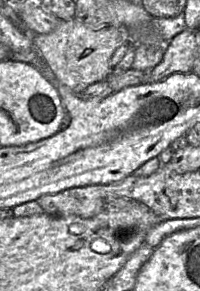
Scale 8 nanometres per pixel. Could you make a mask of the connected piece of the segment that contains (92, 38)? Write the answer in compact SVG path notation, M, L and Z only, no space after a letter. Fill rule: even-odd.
M76 18L60 20L50 33L35 34L34 44L60 82L81 94L89 85L103 81L110 73L110 59L115 50L128 41L127 32L116 26L89 28Z

